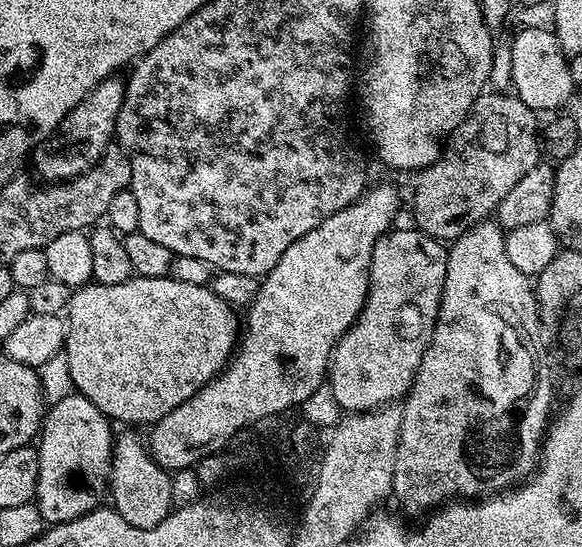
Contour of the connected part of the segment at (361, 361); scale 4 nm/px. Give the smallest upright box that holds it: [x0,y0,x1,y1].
[326,229,448,413]

